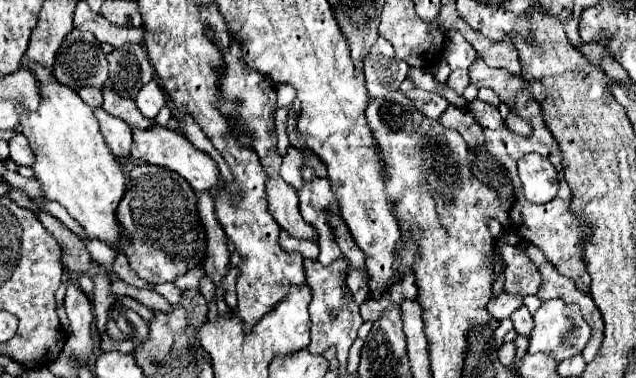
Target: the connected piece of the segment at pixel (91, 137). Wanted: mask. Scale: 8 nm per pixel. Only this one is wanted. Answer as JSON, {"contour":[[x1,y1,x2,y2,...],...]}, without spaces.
{"contour":[[27,57,21,59,21,67,29,69,39,83,39,109,27,111,19,107,17,111,21,133,29,139,35,153,33,171,35,179,43,185,43,197,61,203,71,217,83,225,89,239,101,239,115,251,123,251,115,209,127,189,127,179,103,141,93,109,77,95,77,91,61,85,51,69,35,65]]}

